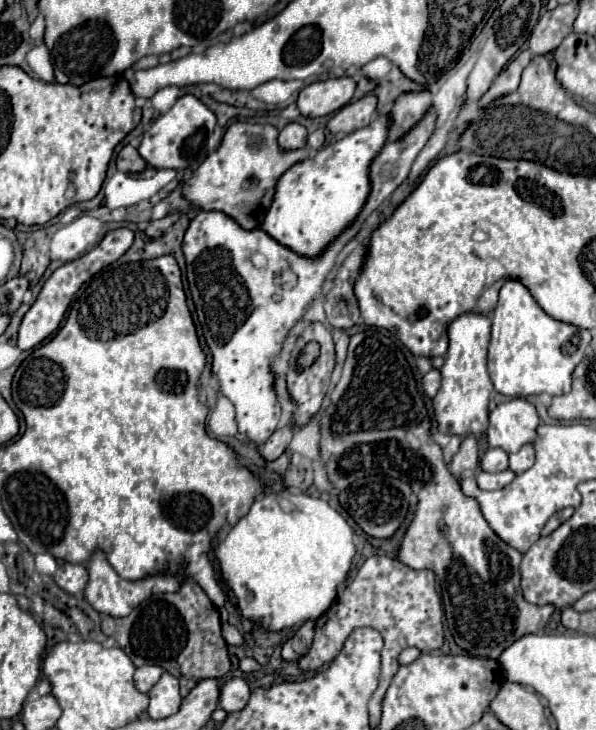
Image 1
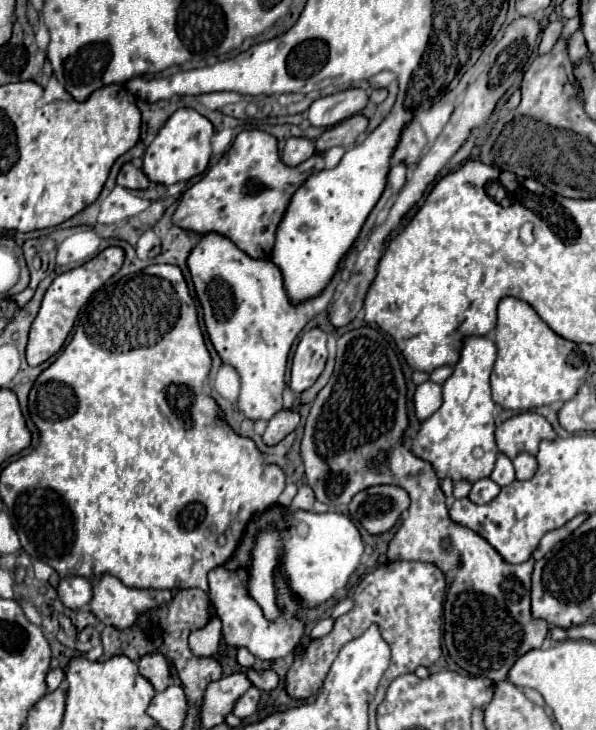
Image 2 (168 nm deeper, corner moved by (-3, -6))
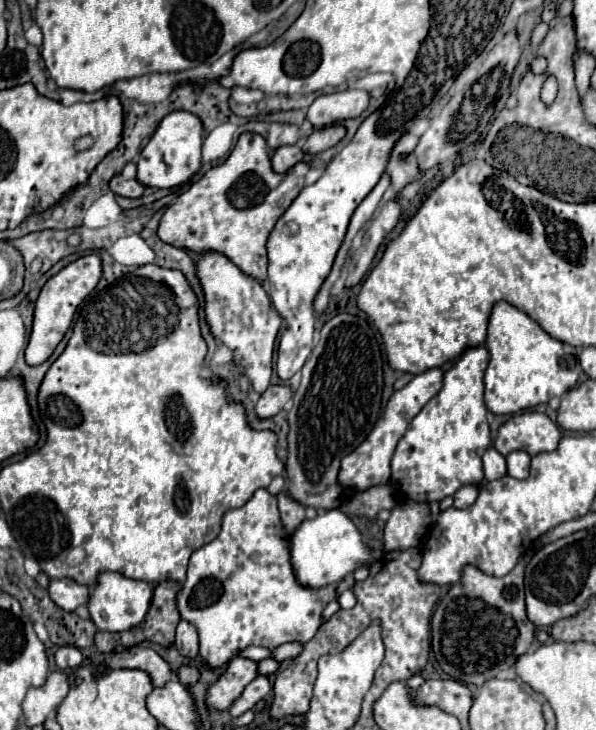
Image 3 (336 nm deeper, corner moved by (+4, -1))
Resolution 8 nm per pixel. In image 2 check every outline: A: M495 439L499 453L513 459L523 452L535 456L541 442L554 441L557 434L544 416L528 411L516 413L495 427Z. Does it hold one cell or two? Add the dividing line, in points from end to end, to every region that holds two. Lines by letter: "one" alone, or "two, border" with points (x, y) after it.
A: one

